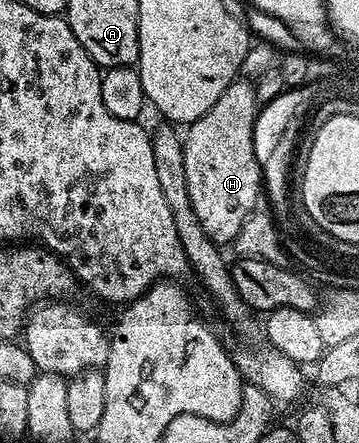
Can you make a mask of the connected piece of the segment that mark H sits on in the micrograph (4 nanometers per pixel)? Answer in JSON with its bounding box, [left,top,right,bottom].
[182,80,264,244]

